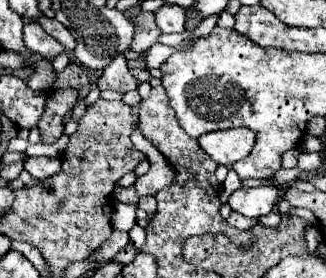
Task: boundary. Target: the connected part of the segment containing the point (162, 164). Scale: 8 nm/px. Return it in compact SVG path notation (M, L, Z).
M130 106L132 108L132 116L134 116L134 132L132 132L132 142L136 144L138 150L142 150L148 160L150 160L150 170L144 174L144 176L138 176L136 182L134 182L134 188L136 188L136 194L144 194L144 196L154 196L158 194L160 190L168 188L176 174L174 174L174 168L172 164L158 152L156 146L152 146L140 132L140 122L138 122L138 112L140 112L140 106Z

